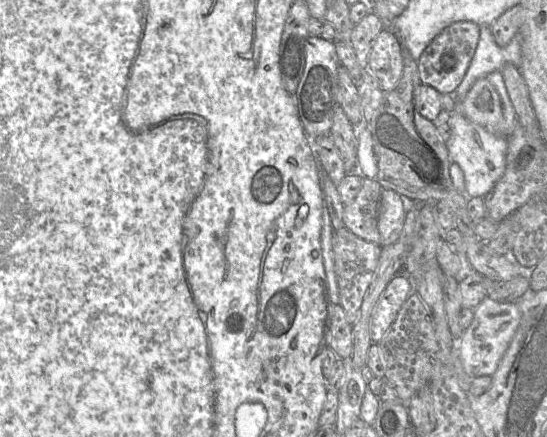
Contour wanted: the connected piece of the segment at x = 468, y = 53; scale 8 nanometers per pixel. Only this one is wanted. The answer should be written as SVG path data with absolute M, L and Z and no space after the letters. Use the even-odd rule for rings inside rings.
M458 21L444 28L425 48L418 60L421 84L436 89L440 94L454 96L475 54L480 37L480 26L472 21Z

